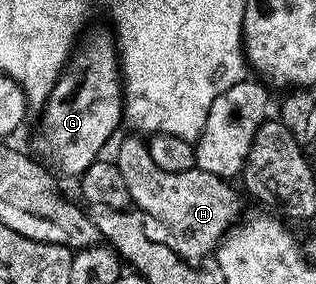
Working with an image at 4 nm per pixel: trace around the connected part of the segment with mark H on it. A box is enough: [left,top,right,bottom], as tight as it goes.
[112,133,239,261]

